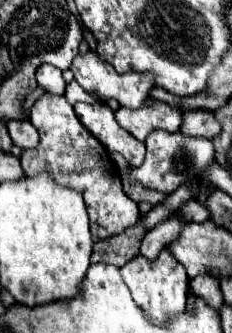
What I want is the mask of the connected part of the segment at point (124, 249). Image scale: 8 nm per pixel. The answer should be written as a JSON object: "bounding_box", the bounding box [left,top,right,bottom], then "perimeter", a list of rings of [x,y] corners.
{"bounding_box":[90,220,146,266],"perimeter":[[[140,220],[136,226],[124,230],[122,234],[116,234],[102,242],[96,242],[90,262],[92,264],[104,262],[104,264],[114,264],[114,266],[124,266],[138,254],[144,234],[146,234],[146,230]]]}

